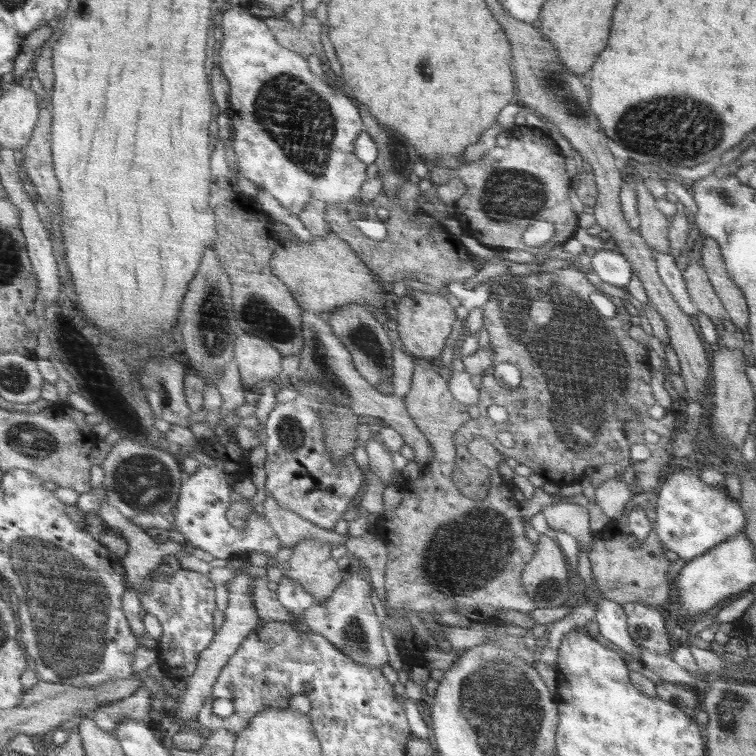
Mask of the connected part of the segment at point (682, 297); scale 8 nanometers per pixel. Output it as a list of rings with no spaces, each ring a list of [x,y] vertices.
[[[652,250],[652,252],[654,252],[658,274],[672,295],[672,298],[677,302],[679,309],[688,317],[696,317],[699,310],[691,301],[685,280],[683,279],[683,273],[678,269],[675,258],[670,254],[657,252],[657,250]]]

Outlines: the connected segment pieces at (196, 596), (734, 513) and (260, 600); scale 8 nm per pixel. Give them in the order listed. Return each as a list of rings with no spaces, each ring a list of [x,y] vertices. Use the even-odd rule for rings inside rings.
[[[158,568],[152,569],[146,580],[140,584],[141,608],[146,613],[157,616],[162,625],[162,636],[155,643],[160,659],[157,663],[162,673],[172,680],[192,676],[198,668],[199,654],[214,640],[214,587],[209,574],[182,568],[172,576]]]
[[[692,458],[684,462],[677,462],[668,477],[661,483],[657,492],[656,522],[654,532],[663,544],[679,558],[691,561],[702,557],[716,545],[722,544],[729,536],[742,531],[744,526],[744,512],[740,506],[730,500],[725,493],[712,490],[710,485],[698,480],[702,467],[692,464]]]
[[[253,578],[251,597],[255,611],[261,619],[295,623],[291,612],[278,600],[277,591],[268,588],[267,579]]]

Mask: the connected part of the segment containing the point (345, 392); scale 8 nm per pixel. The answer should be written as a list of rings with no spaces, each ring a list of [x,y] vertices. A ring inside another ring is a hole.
[[[304,311],[303,313],[303,338],[305,344],[299,354],[299,367],[294,373],[295,377],[304,382],[314,382],[328,392],[328,396],[342,408],[352,410],[356,416],[371,416],[386,422],[386,426],[398,431],[404,443],[414,451],[414,462],[420,470],[430,465],[434,450],[424,438],[406,409],[405,398],[412,387],[412,378],[416,363],[411,356],[406,355],[399,347],[396,348],[396,374],[392,375],[393,393],[384,395],[377,388],[366,382],[362,375],[354,369],[353,360],[346,347],[336,338],[331,326],[325,321],[324,315]]]

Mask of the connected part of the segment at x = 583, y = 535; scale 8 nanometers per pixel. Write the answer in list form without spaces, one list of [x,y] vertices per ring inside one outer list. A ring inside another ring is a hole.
[[[556,502],[548,505],[540,512],[548,527],[554,531],[566,532],[570,536],[574,536],[577,540],[580,552],[584,551],[583,546],[588,546],[592,542],[592,532],[590,532],[590,518],[588,518],[588,510],[581,505],[570,502]]]

